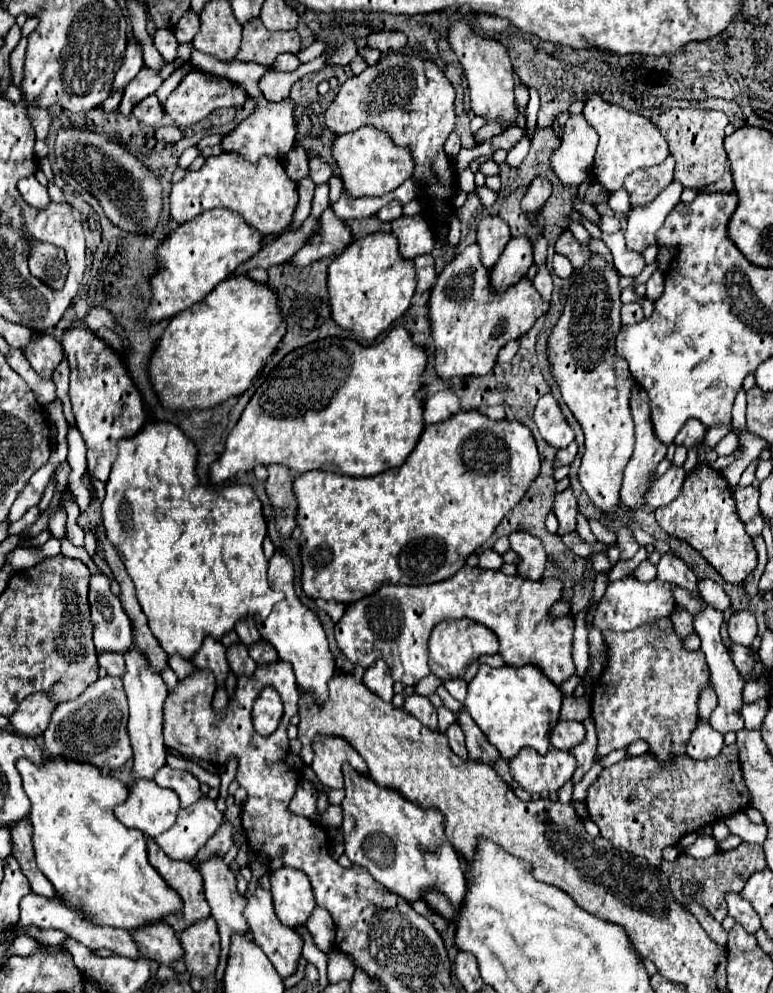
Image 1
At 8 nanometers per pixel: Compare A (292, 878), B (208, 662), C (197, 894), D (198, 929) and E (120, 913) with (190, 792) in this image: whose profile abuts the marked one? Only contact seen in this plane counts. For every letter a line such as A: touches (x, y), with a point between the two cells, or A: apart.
A: apart
B: apart
C: apart
D: apart
E: apart

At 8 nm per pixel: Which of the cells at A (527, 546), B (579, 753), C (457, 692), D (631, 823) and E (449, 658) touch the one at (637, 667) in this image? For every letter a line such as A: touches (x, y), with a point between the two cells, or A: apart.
A: apart
B: touches (596, 734)
C: apart
D: touches (662, 765)
E: apart

